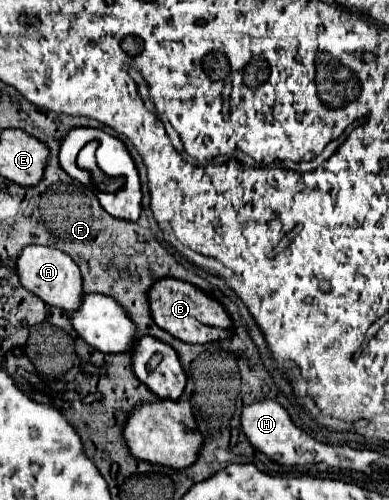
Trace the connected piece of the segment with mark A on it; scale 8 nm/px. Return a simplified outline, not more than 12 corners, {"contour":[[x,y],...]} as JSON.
{"contour":[[26,246],[22,286],[66,312],[82,302],[78,264],[62,250]]}

